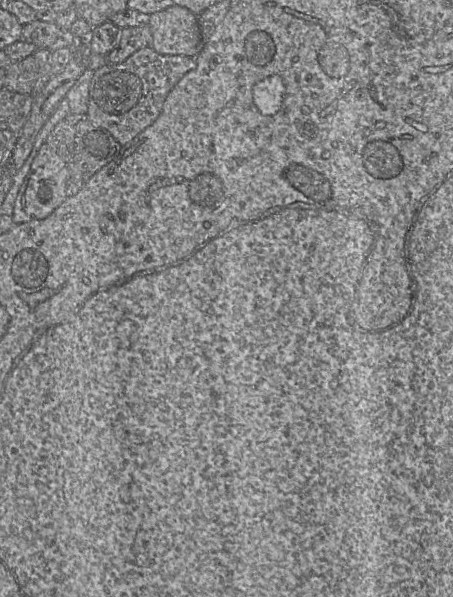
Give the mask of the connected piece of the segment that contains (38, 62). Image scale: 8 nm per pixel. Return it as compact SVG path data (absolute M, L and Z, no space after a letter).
M38 48L20 61L12 61L5 69L4 89L19 94L34 96L55 75L51 51Z

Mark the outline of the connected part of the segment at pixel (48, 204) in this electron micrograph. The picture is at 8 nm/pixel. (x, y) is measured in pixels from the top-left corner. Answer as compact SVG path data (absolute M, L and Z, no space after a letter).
M44 143L33 159L30 171L19 188L11 216L15 224L44 219L51 215L68 197L67 182L70 177L68 167L62 158L47 143Z

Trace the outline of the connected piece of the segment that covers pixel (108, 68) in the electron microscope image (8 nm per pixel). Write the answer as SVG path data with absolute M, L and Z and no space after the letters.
M151 47L136 51L123 63L107 63L93 72L86 115L125 146L155 122L168 94L196 64L196 57L159 54Z

